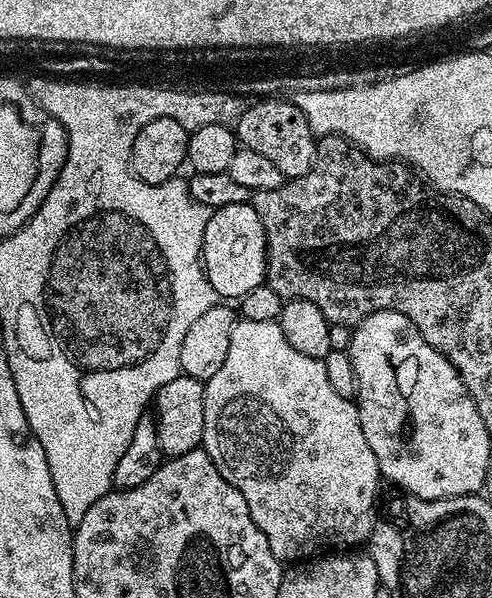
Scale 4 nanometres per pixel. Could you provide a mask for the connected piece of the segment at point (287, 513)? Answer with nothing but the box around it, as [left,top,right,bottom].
[201,318,381,562]

